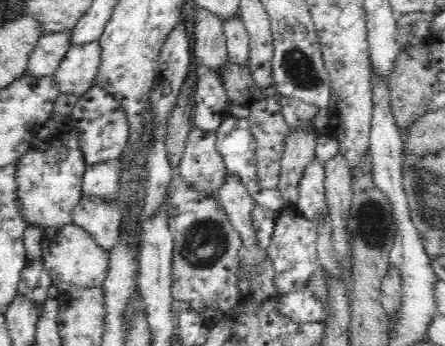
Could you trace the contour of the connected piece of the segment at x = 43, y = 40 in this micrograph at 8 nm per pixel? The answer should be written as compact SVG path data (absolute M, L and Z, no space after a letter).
M71 31L63 32L61 34L45 34L39 39L29 55L24 75L43 77L43 75L55 73L63 56L72 45Z

